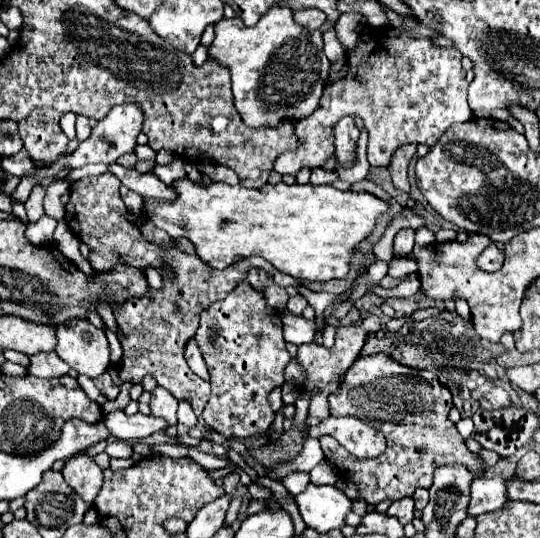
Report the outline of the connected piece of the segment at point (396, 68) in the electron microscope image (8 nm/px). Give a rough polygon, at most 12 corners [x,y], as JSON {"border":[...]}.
{"border":[[372,31],[296,123],[280,175],[322,167],[362,117],[368,163],[472,119],[460,51]]}

